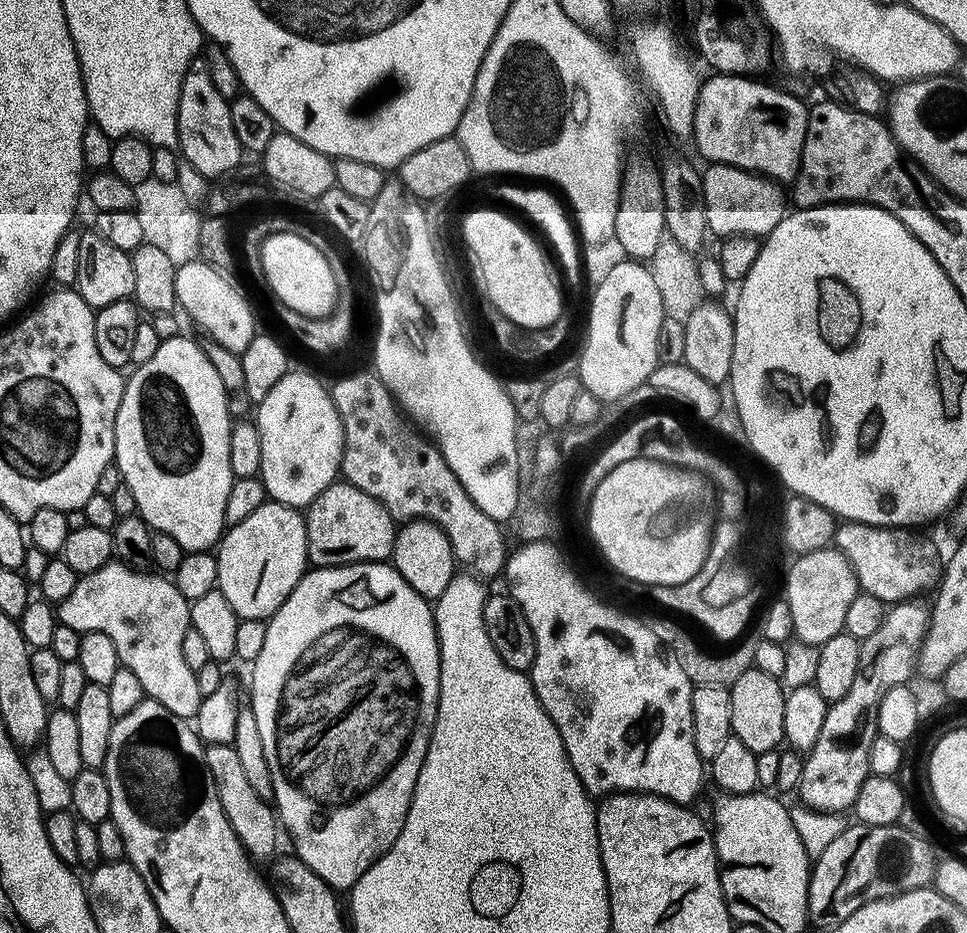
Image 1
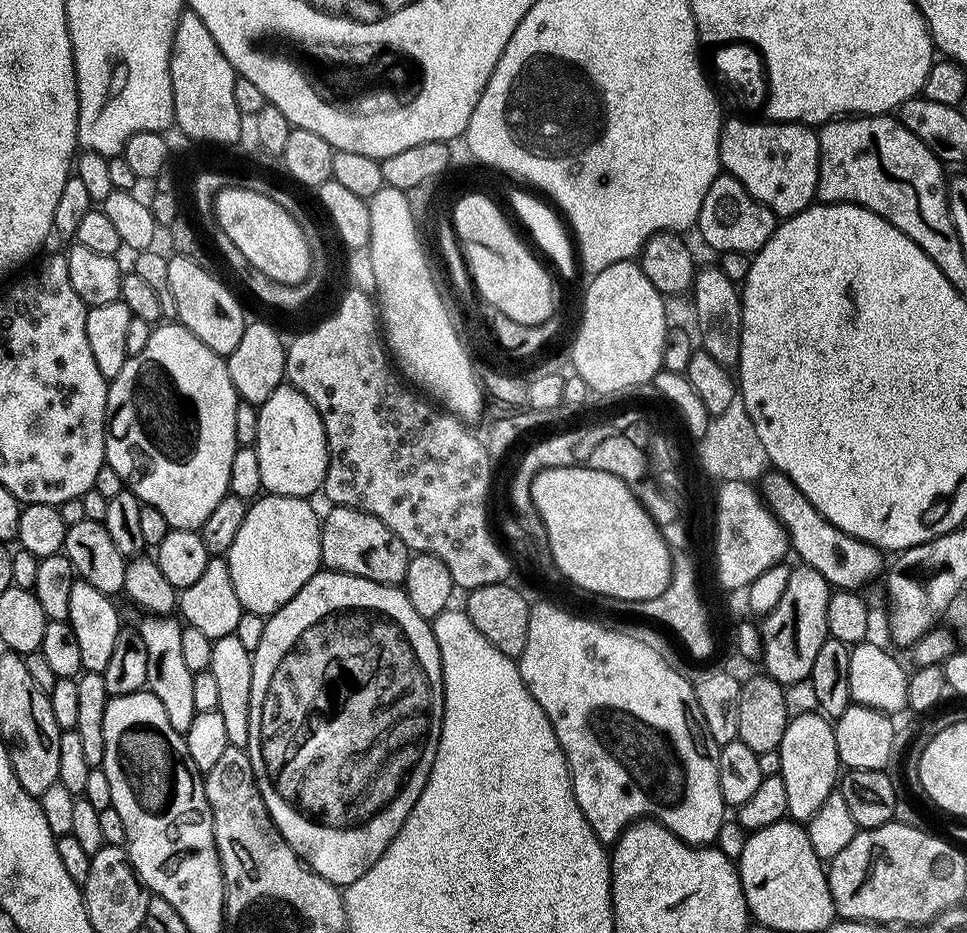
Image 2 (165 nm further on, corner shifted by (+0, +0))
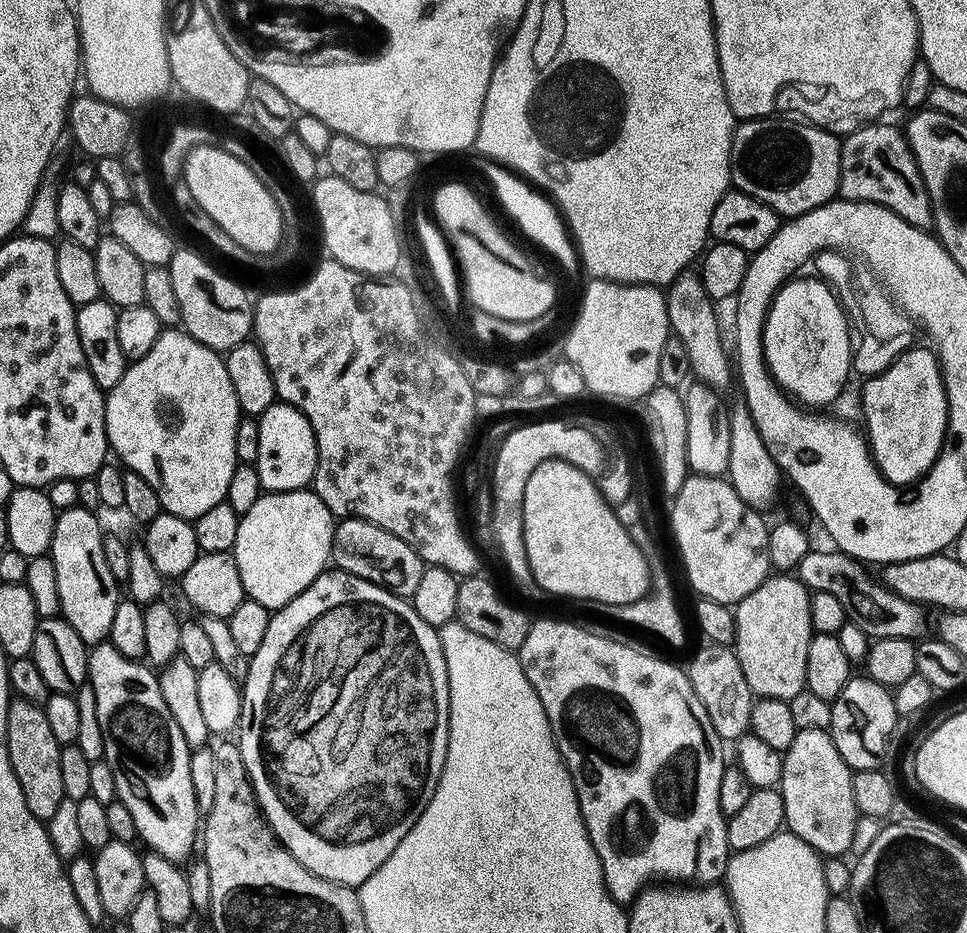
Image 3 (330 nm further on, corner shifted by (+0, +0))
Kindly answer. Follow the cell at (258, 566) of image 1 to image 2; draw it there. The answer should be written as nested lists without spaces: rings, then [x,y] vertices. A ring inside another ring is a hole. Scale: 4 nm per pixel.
[[[261,495],[248,505],[248,513],[234,538],[234,546],[226,553],[230,566],[230,582],[234,582],[234,594],[238,594],[238,602],[245,612],[253,612],[262,617],[276,613],[321,567],[320,559],[320,525],[321,517],[311,508],[307,499],[299,496]]]

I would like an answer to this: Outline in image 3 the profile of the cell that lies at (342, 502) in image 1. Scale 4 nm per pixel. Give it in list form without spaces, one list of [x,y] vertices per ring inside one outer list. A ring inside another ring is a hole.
[[[344,518],[332,530],[331,563],[346,574],[354,574],[366,582],[374,582],[395,596],[410,598],[418,590],[418,581],[426,567],[423,558],[398,534],[382,530],[365,520]]]

